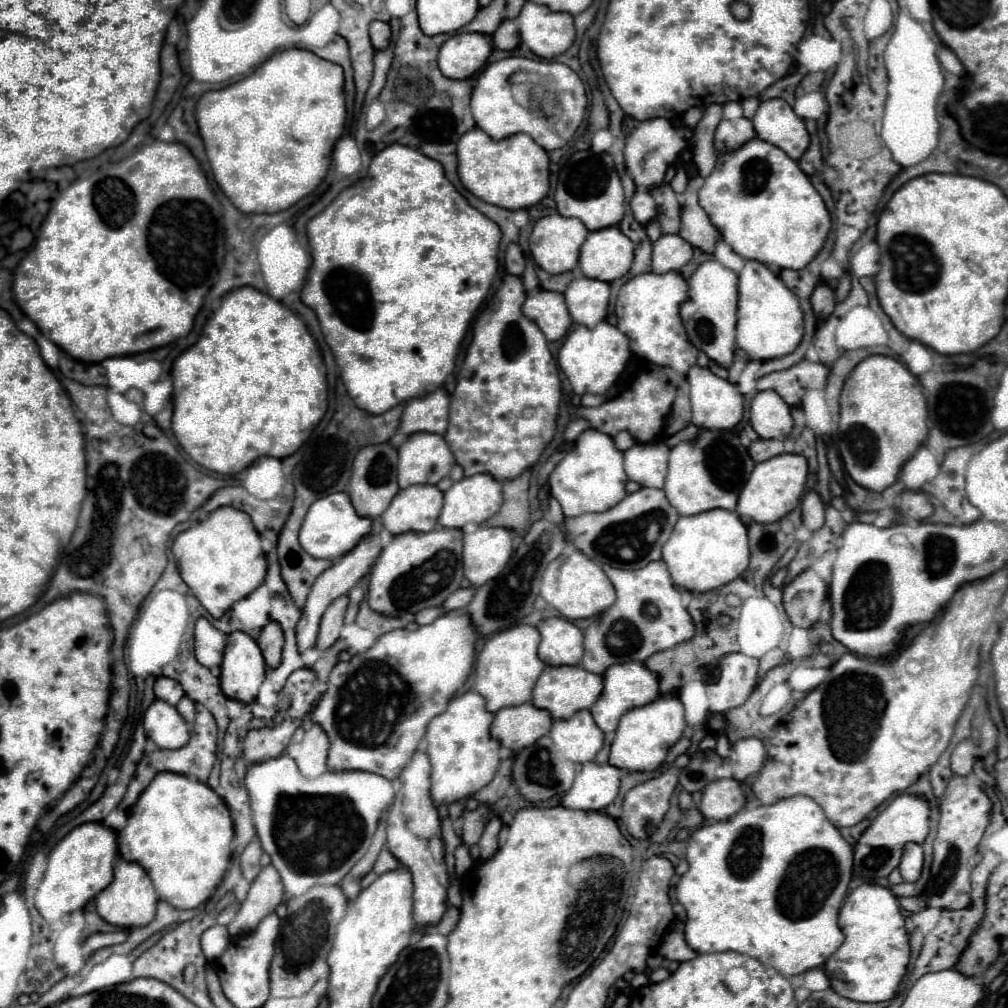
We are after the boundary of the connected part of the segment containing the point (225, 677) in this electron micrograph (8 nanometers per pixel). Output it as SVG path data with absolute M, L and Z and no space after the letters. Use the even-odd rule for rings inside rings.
M245 632L227 636L225 658L221 664L221 690L227 698L253 702L265 678L265 660L257 642Z

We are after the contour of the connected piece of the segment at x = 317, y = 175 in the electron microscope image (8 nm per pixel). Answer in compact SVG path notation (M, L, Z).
M291 48L277 52L251 76L227 88L205 92L195 106L195 120L213 178L235 208L245 214L275 214L287 210L311 194L329 170L333 144L345 124L343 68L309 50Z

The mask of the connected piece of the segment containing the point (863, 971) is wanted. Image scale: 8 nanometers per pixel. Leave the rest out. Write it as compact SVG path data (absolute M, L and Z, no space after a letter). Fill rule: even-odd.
M859 886L845 898L839 910L839 928L845 934L845 940L825 964L825 974L831 980L831 988L839 996L853 1002L891 1000L909 964L907 930L897 898L883 886Z

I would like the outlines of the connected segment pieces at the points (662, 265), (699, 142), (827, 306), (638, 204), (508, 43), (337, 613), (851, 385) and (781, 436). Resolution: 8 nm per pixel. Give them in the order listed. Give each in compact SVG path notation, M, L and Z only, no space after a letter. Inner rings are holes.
M677 234L661 236L653 244L653 254L651 254L653 268L651 268L651 272L665 274L671 270L681 270L691 260L691 256L693 256L693 248L681 236L677 236Z
M709 106L705 108L705 116L697 124L693 132L693 160L697 164L699 176L709 176L711 170L715 168L717 154L713 152L713 134L717 124L721 122L721 106Z
M819 282L811 294L811 306L813 306L813 312L817 318L827 318L833 308L835 308L835 294L833 290L825 284L825 282Z
M637 190L637 192L633 194L629 206L631 206L631 210L633 210L635 220L637 220L637 222L643 222L643 226L645 226L651 218L655 218L655 214L657 214L657 204L655 204L651 192L647 192L647 190Z
M503 20L501 26L499 26L499 28L495 30L495 34L493 34L493 44L495 44L495 48L509 52L509 50L517 48L519 42L521 42L521 38L519 38L519 30L517 30L515 22L513 22L513 20Z
M347 596L343 598L337 598L323 614L321 618L321 624L319 624L319 634L317 634L317 648L319 650L327 650L331 648L337 638L339 638L339 632L343 628L343 616L345 616L345 608L347 608L349 600Z
M869 356L855 366L841 392L839 452L849 476L863 488L881 492L891 486L903 462L927 438L927 402L919 380L891 356Z
M773 390L755 394L751 408L751 426L761 438L785 440L793 430L791 408Z

